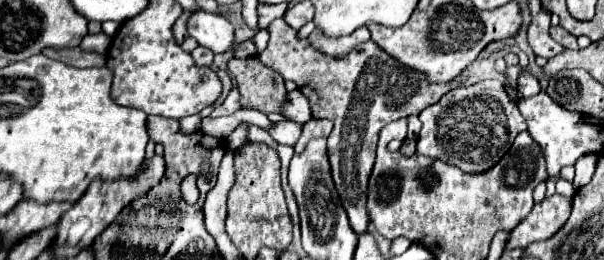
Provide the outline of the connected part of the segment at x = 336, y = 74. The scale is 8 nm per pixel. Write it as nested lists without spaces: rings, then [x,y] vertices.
[[[284,18],[274,20],[270,26],[270,42],[262,54],[258,54],[258,60],[266,64],[268,68],[274,68],[276,72],[282,74],[284,80],[292,80],[298,84],[298,90],[310,100],[312,116],[314,118],[328,118],[334,122],[334,130],[328,136],[328,160],[332,166],[332,178],[338,188],[342,206],[348,212],[350,226],[354,228],[356,234],[366,232],[366,226],[370,222],[368,210],[366,210],[366,188],[368,188],[368,178],[374,166],[376,158],[376,146],[378,146],[378,134],[380,130],[398,118],[404,118],[408,114],[418,114],[426,106],[434,104],[440,100],[442,94],[450,90],[448,84],[430,84],[420,72],[408,70],[400,62],[396,62],[392,56],[388,56],[384,50],[380,50],[372,40],[356,46],[354,52],[350,52],[344,58],[332,58],[320,54],[308,40],[298,40],[296,30],[292,30]]]

